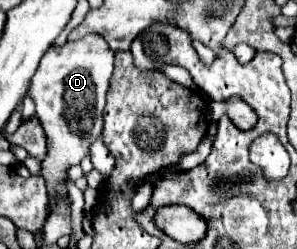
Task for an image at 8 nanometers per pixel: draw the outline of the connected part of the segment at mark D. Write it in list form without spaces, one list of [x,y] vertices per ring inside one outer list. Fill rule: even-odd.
[[[88,34],[64,46],[52,46],[32,78],[30,98],[36,104],[36,116],[48,138],[48,156],[42,162],[42,176],[56,204],[58,196],[66,194],[64,178],[72,164],[80,164],[82,156],[90,152],[90,144],[102,132],[102,110],[106,104],[108,80],[112,76],[114,52],[98,34]]]

